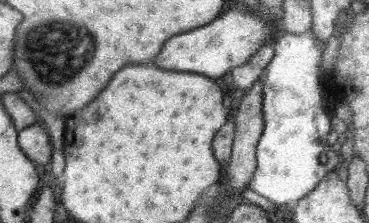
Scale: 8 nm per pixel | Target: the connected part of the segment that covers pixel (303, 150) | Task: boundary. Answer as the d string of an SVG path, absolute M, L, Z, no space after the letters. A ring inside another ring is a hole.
M281 32L273 40L273 55L263 76L264 128L256 147L257 167L247 188L276 204L293 204L308 196L319 182L341 163L337 146L327 143L332 111L324 108L320 82L323 44L315 32ZM326 152L326 161L320 156Z

